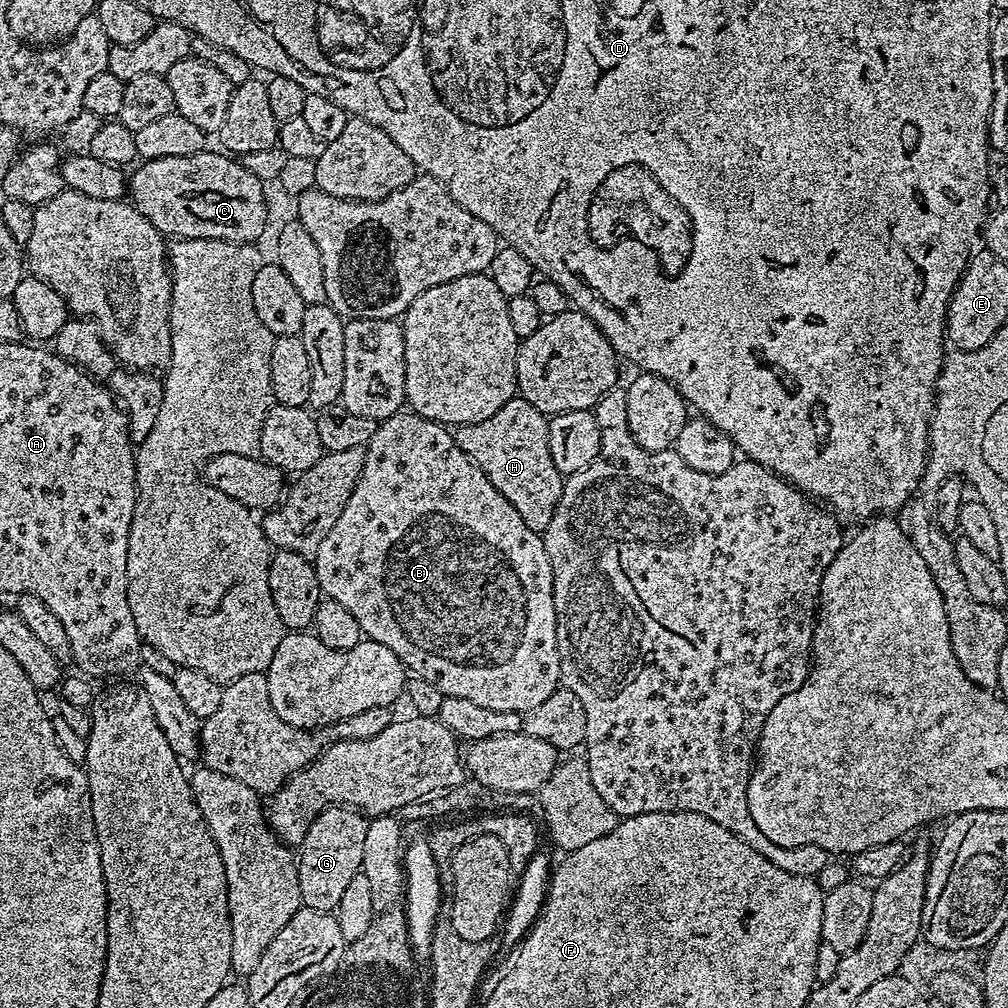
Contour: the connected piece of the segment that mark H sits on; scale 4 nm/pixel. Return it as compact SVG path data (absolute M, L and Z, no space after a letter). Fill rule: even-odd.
M513 398L502 410L490 414L490 418L461 424L454 432L457 446L490 478L494 490L522 514L522 522L526 522L530 530L541 534L550 526L550 518L554 518L565 482L558 466L554 466L554 458L550 458L548 421L549 417L540 412L538 406L530 406L523 398Z

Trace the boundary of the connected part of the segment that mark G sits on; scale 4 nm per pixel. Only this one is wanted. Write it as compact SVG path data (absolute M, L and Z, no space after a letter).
M343 804L323 808L314 818L314 822L310 822L306 838L298 845L296 865L300 903L303 907L323 912L332 912L338 908L350 880L361 873L362 849L366 842L367 829L365 813Z

